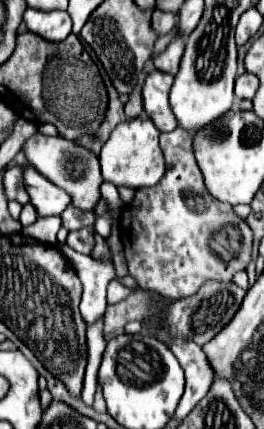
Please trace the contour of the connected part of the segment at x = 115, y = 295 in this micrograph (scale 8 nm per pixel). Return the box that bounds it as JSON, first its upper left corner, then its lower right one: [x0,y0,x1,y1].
[108,279,130,303]

